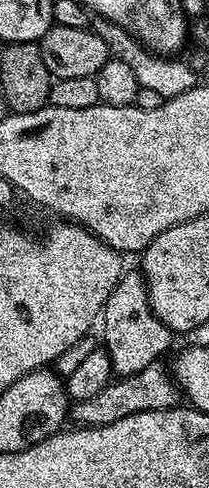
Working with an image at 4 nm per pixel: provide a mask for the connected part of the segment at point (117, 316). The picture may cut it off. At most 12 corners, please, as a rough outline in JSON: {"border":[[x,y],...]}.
{"border":[[143,273],[121,275],[104,304],[113,375],[157,363],[174,334],[154,314]]}

